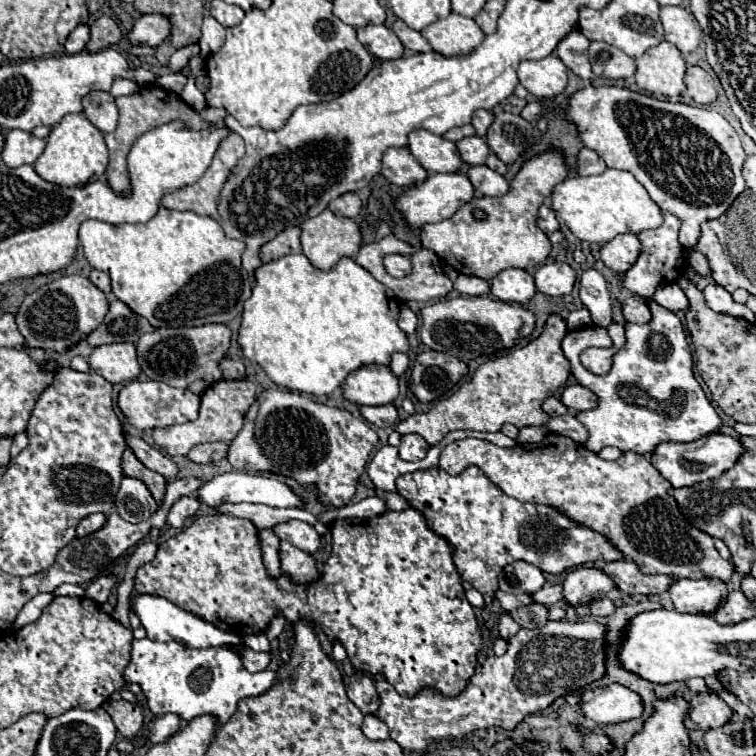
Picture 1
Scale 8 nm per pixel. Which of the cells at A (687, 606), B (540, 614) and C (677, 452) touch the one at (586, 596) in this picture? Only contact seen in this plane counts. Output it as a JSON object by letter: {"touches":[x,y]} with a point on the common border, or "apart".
{"A":"apart","B":"apart","C":"apart"}

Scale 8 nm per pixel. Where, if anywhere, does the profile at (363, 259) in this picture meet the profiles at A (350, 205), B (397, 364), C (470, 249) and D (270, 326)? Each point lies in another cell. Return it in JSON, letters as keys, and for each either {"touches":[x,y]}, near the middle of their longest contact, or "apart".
{"A":"apart","B":"apart","C":"apart","D":{"touches":[364,268]}}

